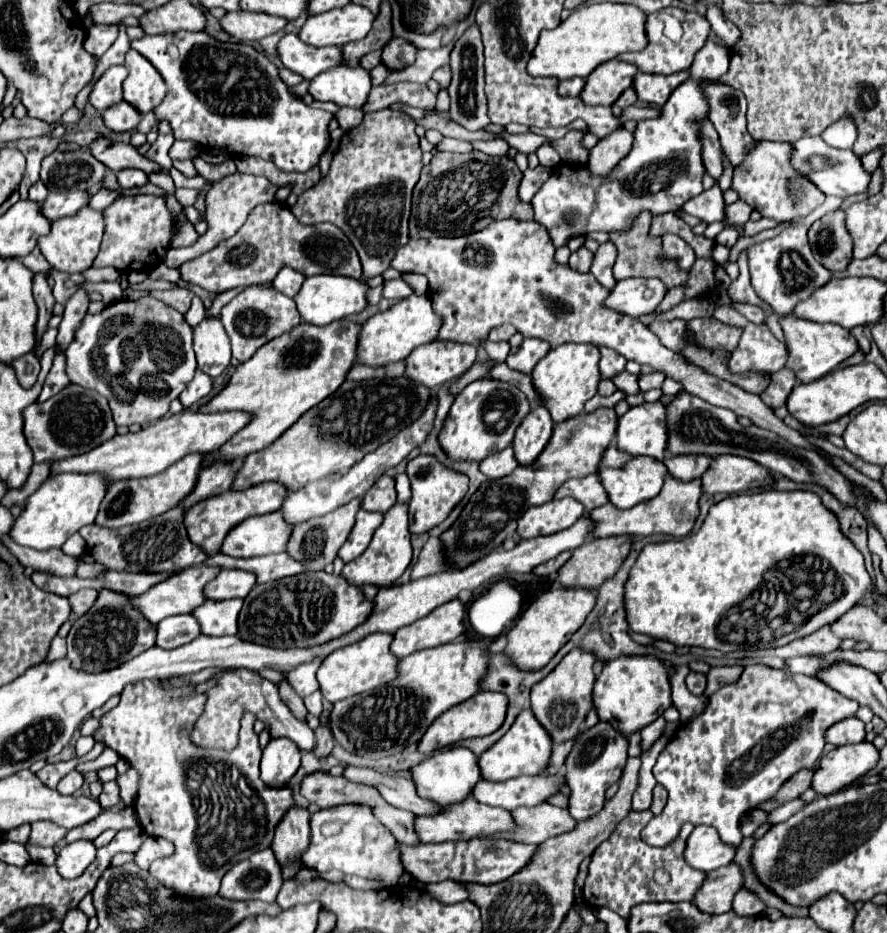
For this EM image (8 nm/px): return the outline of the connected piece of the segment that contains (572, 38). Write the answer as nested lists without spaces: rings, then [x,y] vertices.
[[[601,2],[581,6],[557,28],[541,34],[527,70],[531,76],[557,76],[559,80],[575,76],[587,78],[599,64],[617,58],[623,52],[643,50],[647,46],[645,20],[647,14],[633,4]]]

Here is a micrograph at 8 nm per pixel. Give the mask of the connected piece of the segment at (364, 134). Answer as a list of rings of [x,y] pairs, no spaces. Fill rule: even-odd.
[[[389,108],[365,114],[359,126],[343,134],[329,176],[305,190],[291,206],[301,224],[333,222],[341,228],[361,258],[363,278],[383,274],[397,248],[409,242],[411,192],[423,168],[415,126],[411,116]]]

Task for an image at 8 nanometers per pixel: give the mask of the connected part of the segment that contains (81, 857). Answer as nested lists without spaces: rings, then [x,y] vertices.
[[[79,840],[67,844],[59,854],[57,854],[57,870],[63,878],[73,880],[85,872],[85,868],[95,860],[95,846],[89,840]]]

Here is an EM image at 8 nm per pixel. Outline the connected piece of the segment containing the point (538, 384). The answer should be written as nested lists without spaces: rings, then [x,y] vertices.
[[[561,344],[561,348],[549,350],[549,354],[539,360],[539,364],[531,372],[531,382],[541,398],[541,406],[545,406],[553,422],[563,422],[583,412],[583,406],[589,398],[597,394],[597,384],[601,380],[599,374],[599,352],[593,344]]]

